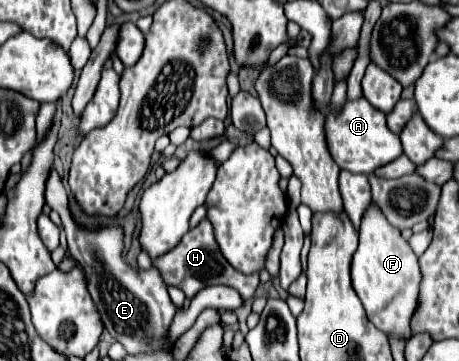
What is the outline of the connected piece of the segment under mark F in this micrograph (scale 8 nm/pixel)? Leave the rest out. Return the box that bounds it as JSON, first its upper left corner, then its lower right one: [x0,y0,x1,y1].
[351,202,419,338]

